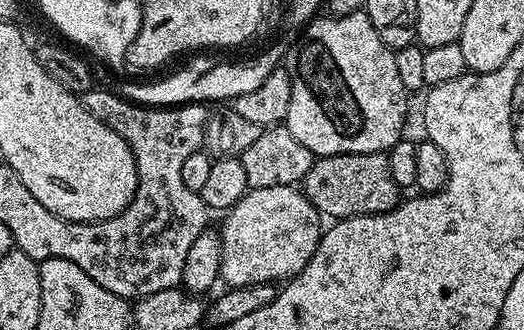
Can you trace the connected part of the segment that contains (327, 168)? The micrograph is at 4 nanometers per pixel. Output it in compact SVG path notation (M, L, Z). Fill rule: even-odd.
M341 153L319 157L300 188L323 218L341 219L387 213L398 205L400 190L388 171L386 153Z

